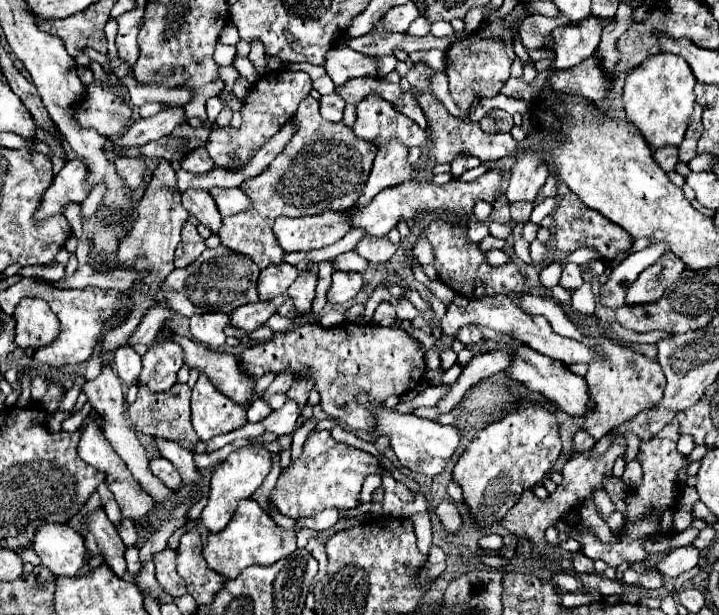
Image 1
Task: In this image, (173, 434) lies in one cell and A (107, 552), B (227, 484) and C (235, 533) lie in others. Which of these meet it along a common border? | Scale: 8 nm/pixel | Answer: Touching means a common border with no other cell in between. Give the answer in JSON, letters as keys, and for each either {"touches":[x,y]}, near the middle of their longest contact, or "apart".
{"A":"apart","B":"apart","C":"apart"}

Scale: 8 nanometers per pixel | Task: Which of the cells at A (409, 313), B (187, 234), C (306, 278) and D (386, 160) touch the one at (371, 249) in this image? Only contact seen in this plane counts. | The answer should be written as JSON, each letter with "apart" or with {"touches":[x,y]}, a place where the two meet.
{"A":"apart","B":"apart","C":"apart","D":"apart"}

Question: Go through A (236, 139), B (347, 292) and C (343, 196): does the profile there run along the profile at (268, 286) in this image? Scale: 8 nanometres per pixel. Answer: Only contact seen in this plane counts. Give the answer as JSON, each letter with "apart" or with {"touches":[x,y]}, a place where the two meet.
{"A":"apart","B":"apart","C":{"touches":[271,264]}}

